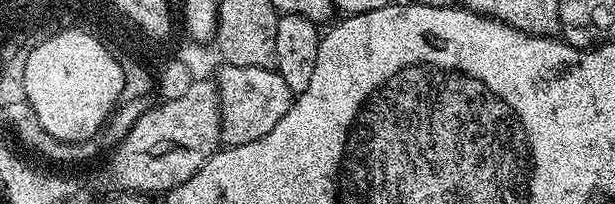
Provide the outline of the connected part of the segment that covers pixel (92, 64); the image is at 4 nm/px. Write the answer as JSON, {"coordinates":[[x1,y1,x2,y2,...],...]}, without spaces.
{"coordinates":[[59,34,55,42,39,45,25,67,25,89,39,110,41,128,67,142,87,141,107,125,123,98,124,75,120,59,110,54,107,42,91,42,84,34]]}

